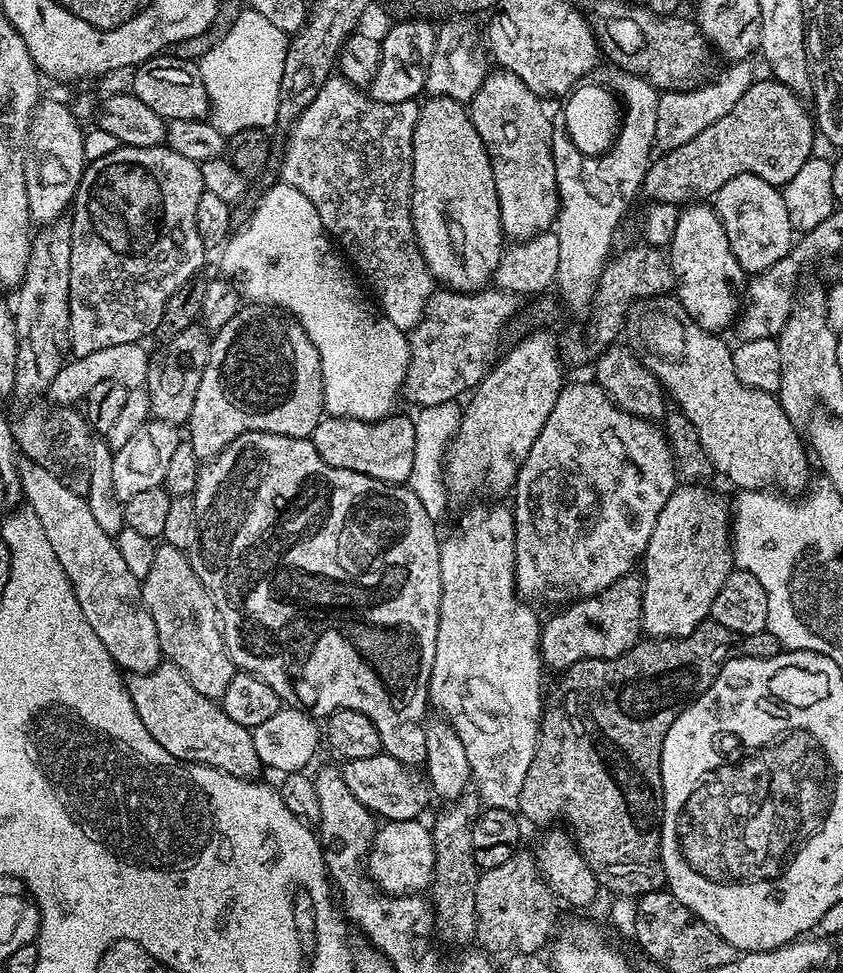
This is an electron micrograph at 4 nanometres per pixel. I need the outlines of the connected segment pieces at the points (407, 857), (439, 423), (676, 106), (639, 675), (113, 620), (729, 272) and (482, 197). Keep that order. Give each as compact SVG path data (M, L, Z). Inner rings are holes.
M420 818L389 820L377 827L366 857L366 871L380 891L390 896L407 896L423 893L431 885L434 874L434 842L431 827L424 822Z
M451 400L420 408L417 413L414 416L414 470L410 470L407 487L411 488L418 502L422 502L426 514L436 522L450 501L448 485L444 482L444 457L448 455L448 443L456 437L462 408L457 401Z
M738 60L727 65L728 70L720 77L717 75L709 82L698 88L692 88L688 92L665 92L659 93L658 102L658 126L656 127L656 144L661 149L677 148L685 142L690 142L697 134L702 134L706 126L714 126L718 118L730 114L738 98L746 94L746 90L754 83L751 63L748 60Z
M707 619L698 625L690 634L675 636L674 638L644 638L640 643L626 650L618 658L609 660L583 660L574 662L569 668L563 669L560 681L552 688L552 693L547 693L546 703L542 708L540 717L540 737L536 739L534 758L530 762L530 770L526 770L526 779L522 782L522 794L520 796L519 815L525 821L532 824L548 824L551 820L565 820L572 827L571 835L574 843L580 849L580 853L586 858L586 862L594 870L605 889L616 892L620 898L639 898L651 892L661 891L665 887L664 863L660 857L660 826L664 814L664 787L662 786L662 742L666 742L666 730L674 726L674 718L682 714L682 710L692 701L698 699L703 692L718 678L722 666L726 666L728 660L736 660L739 656L750 658L770 658L781 652L778 638L770 631L762 631L758 634L738 634L734 630L726 630L714 619Z
M27 458L19 461L18 469L24 487L23 499L27 507L38 514L46 538L50 546L54 546L54 554L58 554L66 578L70 578L70 586L78 598L78 606L82 606L82 614L86 614L86 622L90 622L94 634L102 638L102 646L110 650L117 668L128 674L152 672L162 663L158 630L154 630L154 618L150 618L140 593L142 581L130 574L122 554L118 554L115 539L98 526L87 499L61 477L50 474L50 470ZM99 588L105 596L91 600L87 592L96 592Z
M692 202L681 211L670 245L670 263L672 273L676 276L674 295L689 318L707 332L720 334L723 333L723 328L731 329L742 307L741 292L746 284L746 273L738 258L734 258L734 250L730 250L730 242L726 238L726 230L711 203Z
M434 96L425 101L420 104L420 117L412 139L412 225L416 245L432 271L433 281L440 283L441 280L444 283L441 285L453 292L479 292L489 287L506 247L506 233L500 225L498 190L494 190L494 170L482 138L474 130L469 109L449 96Z

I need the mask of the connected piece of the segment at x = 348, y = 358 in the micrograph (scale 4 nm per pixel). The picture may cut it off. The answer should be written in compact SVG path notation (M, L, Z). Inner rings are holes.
M277 182L257 202L248 225L241 232L236 230L229 235L220 254L220 268L224 271L221 273L235 281L239 291L245 297L249 296L249 301L286 310L287 315L293 316L302 330L306 330L310 342L314 342L322 366L324 411L327 415L351 420L381 420L397 411L396 396L398 400L410 362L405 329L394 326L394 322L387 320L370 303L361 281L354 275L345 257L334 247L327 230L322 226L322 218L318 218L314 202L310 202L302 190Z

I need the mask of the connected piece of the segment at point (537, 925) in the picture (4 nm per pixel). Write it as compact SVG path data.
M517 850L502 866L481 871L476 891L476 935L487 953L539 953L556 924L557 897L554 895L537 857Z

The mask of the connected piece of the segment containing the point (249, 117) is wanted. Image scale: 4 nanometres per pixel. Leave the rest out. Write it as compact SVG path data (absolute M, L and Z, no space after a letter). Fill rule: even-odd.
M251 10L243 11L237 14L228 33L198 63L208 95L210 123L226 138L238 134L238 130L268 130L276 124L282 70L290 39L289 33L278 30L270 18L262 18L262 14Z

